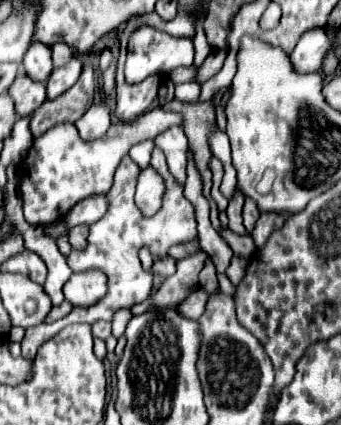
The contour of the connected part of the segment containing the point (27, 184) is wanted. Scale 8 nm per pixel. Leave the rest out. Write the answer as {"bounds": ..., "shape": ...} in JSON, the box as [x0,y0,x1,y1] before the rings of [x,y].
{"bounds":[18,107,184,225],"shape":[[[160,107],[144,113],[132,123],[114,123],[108,133],[96,141],[82,141],[78,131],[70,123],[52,127],[34,141],[32,153],[28,151],[26,159],[18,165],[20,191],[24,199],[24,219],[30,225],[48,225],[62,221],[74,203],[110,191],[114,171],[130,147],[144,139],[155,139],[166,127],[181,126],[184,117],[180,113],[166,112]]]}

